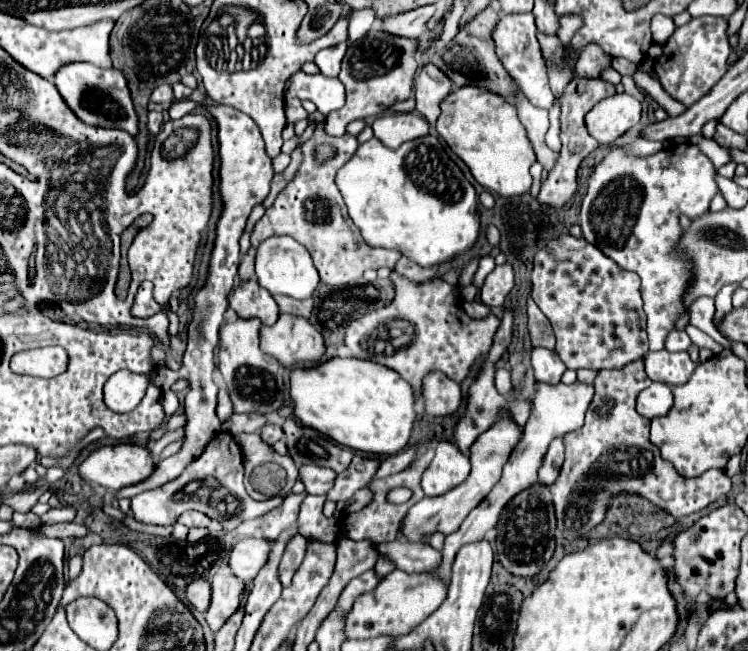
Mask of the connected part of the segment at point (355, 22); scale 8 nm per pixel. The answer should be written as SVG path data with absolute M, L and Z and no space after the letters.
M371 9L363 11L353 11L353 17L349 21L349 41L361 39L369 27L375 23L375 13Z

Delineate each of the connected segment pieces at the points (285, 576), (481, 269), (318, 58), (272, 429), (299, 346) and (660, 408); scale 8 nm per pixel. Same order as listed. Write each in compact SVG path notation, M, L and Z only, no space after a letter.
M293 537L293 541L289 543L289 549L285 549L285 557L281 559L281 565L279 565L279 577L281 577L281 583L283 587L289 585L293 573L299 569L303 557L305 557L305 549L307 549L307 541L305 537Z
M489 255L483 256L479 261L478 269L474 275L473 284L477 289L480 289L485 278L495 268L495 259Z
M339 43L339 45L329 47L329 49L321 49L321 51L315 55L315 65L319 67L319 71L321 71L323 75L327 75L327 77L337 77L345 51L347 51L347 45L345 45L345 43Z
M267 423L267 425L263 425L263 429L261 429L261 439L263 439L267 445L277 443L281 437L283 437L283 431L281 431L281 427L279 427L277 423Z
M279 317L277 325L263 327L261 329L261 349L269 355L273 355L283 367L315 367L321 363L321 357L325 355L325 341L323 335L303 317Z
M653 383L637 397L637 413L647 419L669 413L671 405L673 405L673 393L671 387L665 383Z

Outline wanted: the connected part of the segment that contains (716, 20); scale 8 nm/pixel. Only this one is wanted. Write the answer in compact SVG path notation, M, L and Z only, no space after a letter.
M693 17L687 25L675 29L675 33L663 45L663 53L655 59L653 69L663 89L685 107L697 103L703 95L707 95L713 85L727 73L727 57L731 53L727 27L729 25L725 17Z

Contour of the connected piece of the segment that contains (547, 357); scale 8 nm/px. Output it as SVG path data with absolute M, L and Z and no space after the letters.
M533 347L531 365L533 365L533 371L535 371L535 379L551 383L551 385L561 381L561 375L565 371L561 357L557 357L555 351L545 349L545 347Z

